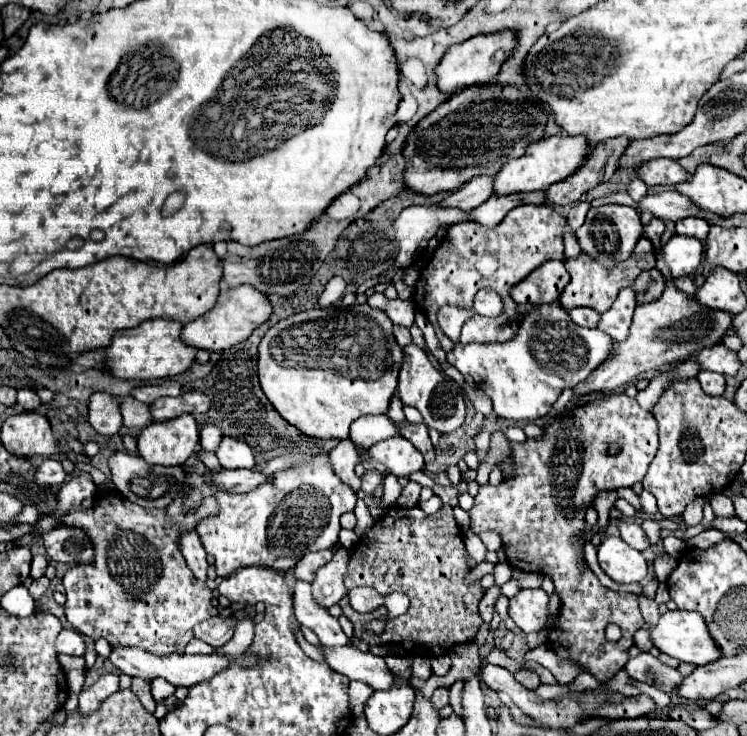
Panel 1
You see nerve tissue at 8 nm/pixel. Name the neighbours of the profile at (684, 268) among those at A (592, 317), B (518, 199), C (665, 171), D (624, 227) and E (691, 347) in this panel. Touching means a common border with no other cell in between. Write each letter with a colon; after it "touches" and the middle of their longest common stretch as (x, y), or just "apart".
A: apart
B: apart
C: apart
D: apart
E: touches (667, 264)

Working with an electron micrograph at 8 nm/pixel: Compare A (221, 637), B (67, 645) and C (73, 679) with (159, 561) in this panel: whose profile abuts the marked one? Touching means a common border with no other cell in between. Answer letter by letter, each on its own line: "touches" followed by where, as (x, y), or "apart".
A: touches (201, 622)
B: touches (78, 631)
C: apart

